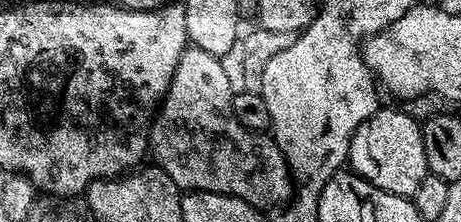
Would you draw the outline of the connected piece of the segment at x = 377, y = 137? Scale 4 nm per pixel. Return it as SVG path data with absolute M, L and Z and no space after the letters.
M380 108L356 132L350 141L348 166L353 173L368 180L376 188L389 194L413 199L420 180L428 173L424 156L424 136L419 119L406 113L405 109Z

